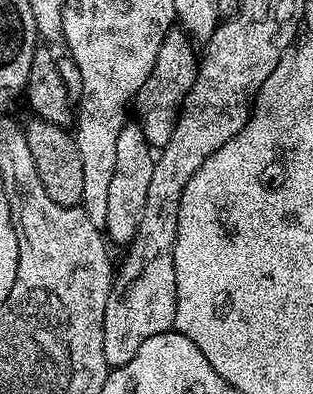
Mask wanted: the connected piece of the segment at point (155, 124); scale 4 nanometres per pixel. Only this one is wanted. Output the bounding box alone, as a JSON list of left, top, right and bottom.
[135,26,199,150]

